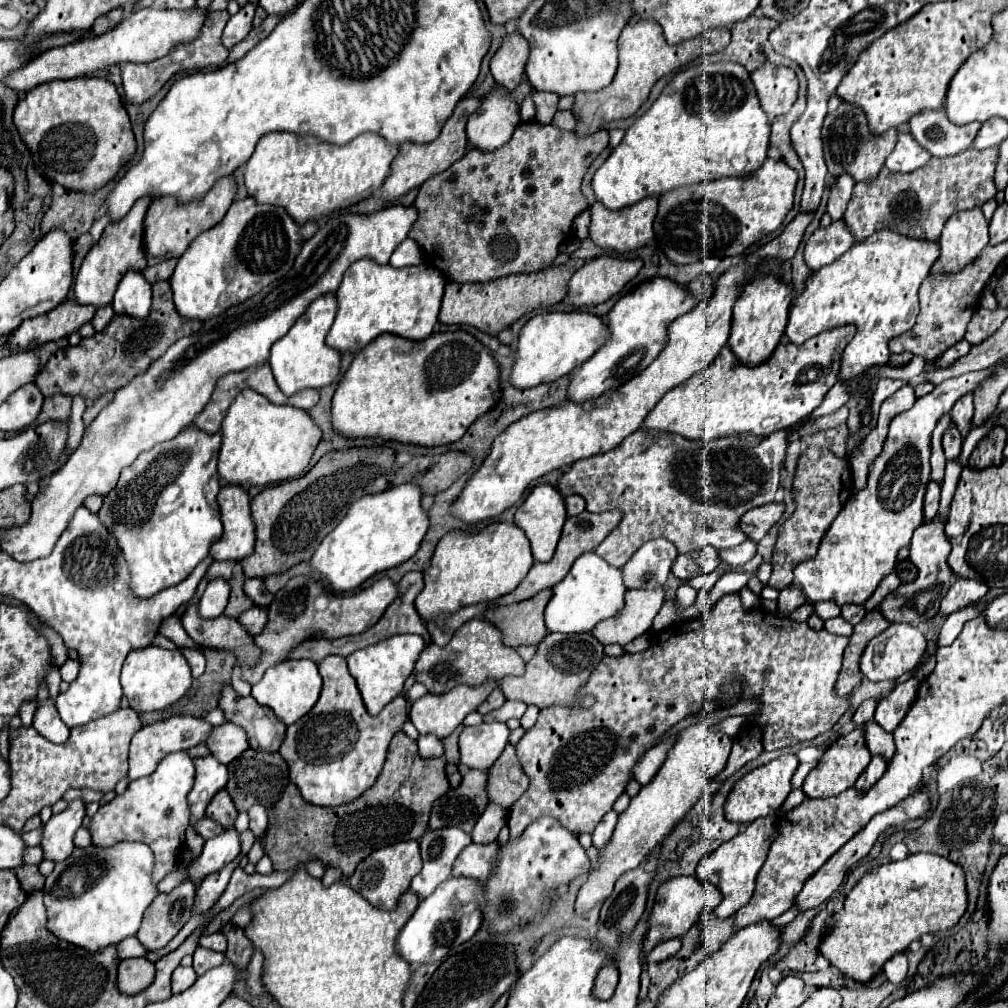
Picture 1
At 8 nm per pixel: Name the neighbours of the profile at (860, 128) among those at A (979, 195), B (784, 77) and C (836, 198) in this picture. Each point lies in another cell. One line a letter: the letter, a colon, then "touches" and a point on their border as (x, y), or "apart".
A: touches (873, 179)
B: apart
C: touches (849, 176)

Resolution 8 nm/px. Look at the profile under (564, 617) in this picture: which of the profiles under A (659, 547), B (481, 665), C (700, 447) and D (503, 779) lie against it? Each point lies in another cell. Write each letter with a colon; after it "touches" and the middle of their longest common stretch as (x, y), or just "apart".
A: touches (623, 579)
B: apart
C: touches (606, 560)
D: apart

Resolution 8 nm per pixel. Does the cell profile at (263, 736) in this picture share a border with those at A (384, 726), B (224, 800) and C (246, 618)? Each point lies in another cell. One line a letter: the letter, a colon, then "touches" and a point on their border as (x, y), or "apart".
A: touches (283, 738)
B: apart
C: apart

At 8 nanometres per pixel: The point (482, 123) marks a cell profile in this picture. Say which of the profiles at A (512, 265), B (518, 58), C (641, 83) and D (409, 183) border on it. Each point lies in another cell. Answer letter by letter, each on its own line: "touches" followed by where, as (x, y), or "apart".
A: touches (500, 146)
B: touches (503, 88)
C: apart
D: touches (465, 133)

